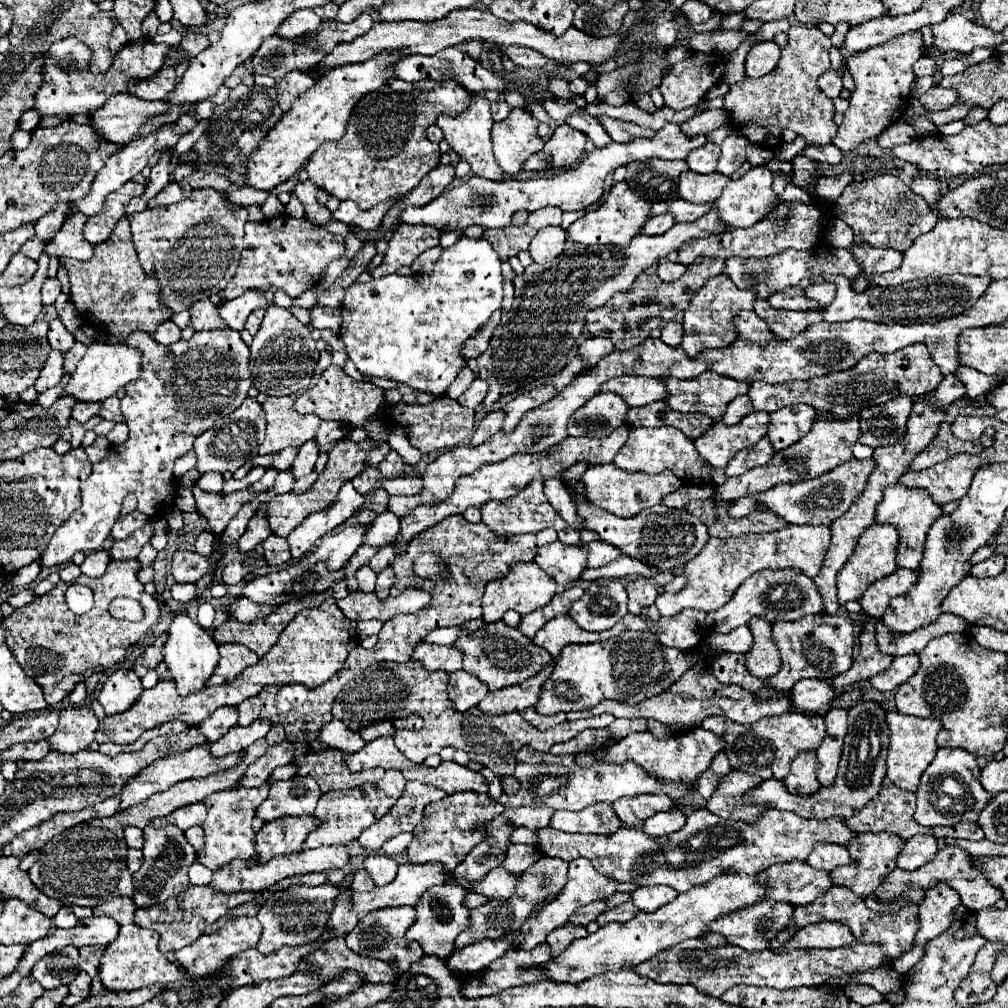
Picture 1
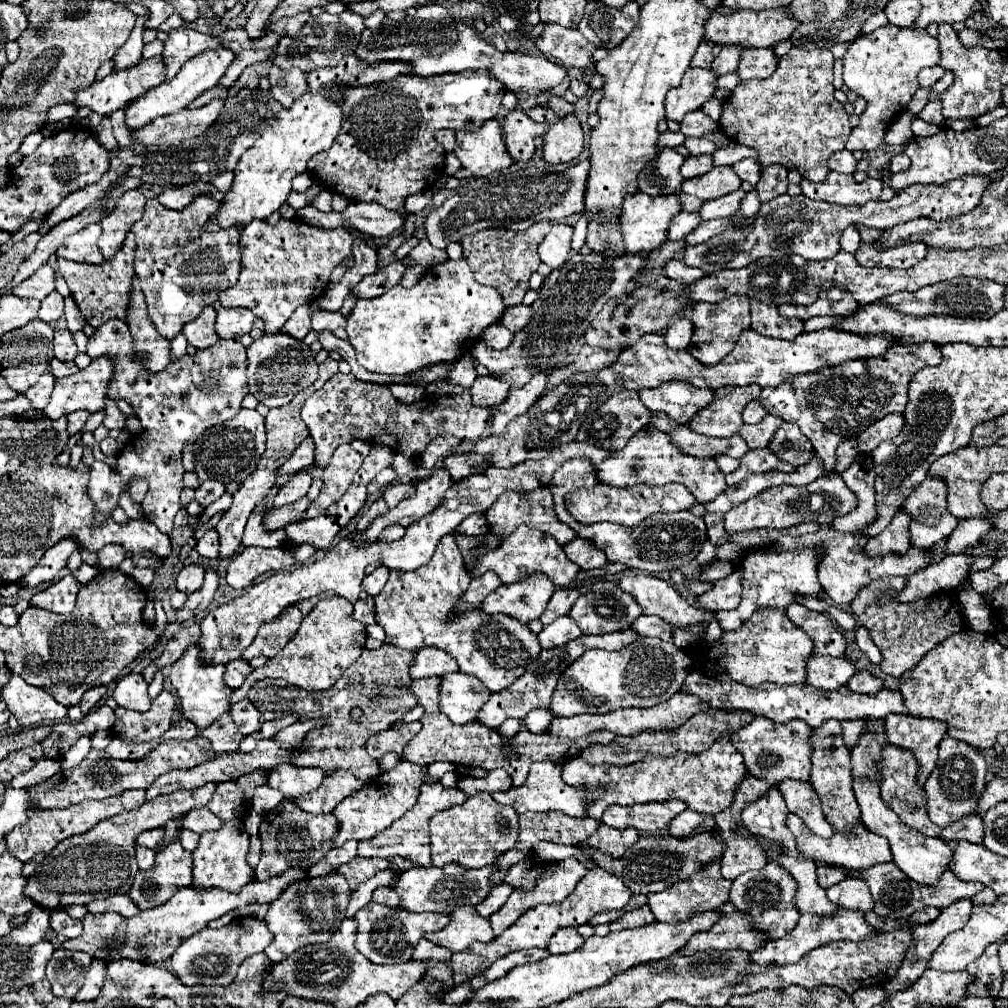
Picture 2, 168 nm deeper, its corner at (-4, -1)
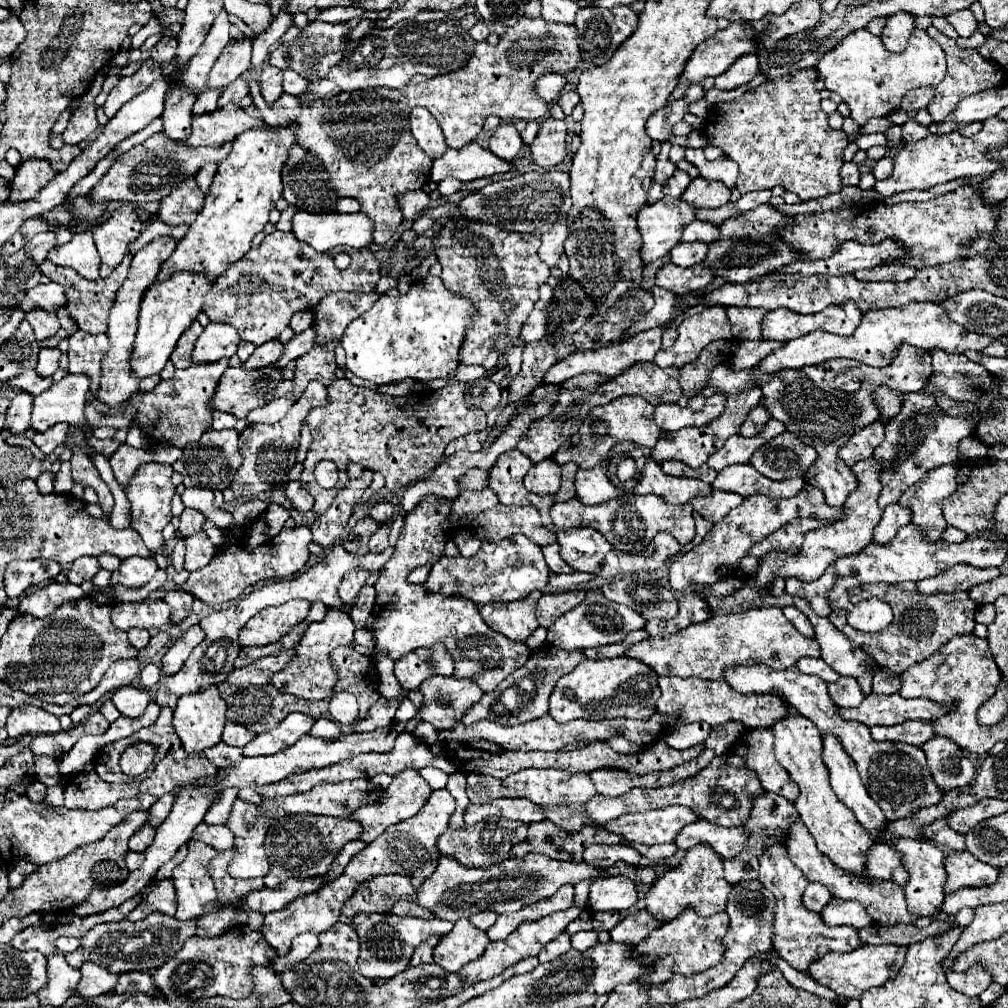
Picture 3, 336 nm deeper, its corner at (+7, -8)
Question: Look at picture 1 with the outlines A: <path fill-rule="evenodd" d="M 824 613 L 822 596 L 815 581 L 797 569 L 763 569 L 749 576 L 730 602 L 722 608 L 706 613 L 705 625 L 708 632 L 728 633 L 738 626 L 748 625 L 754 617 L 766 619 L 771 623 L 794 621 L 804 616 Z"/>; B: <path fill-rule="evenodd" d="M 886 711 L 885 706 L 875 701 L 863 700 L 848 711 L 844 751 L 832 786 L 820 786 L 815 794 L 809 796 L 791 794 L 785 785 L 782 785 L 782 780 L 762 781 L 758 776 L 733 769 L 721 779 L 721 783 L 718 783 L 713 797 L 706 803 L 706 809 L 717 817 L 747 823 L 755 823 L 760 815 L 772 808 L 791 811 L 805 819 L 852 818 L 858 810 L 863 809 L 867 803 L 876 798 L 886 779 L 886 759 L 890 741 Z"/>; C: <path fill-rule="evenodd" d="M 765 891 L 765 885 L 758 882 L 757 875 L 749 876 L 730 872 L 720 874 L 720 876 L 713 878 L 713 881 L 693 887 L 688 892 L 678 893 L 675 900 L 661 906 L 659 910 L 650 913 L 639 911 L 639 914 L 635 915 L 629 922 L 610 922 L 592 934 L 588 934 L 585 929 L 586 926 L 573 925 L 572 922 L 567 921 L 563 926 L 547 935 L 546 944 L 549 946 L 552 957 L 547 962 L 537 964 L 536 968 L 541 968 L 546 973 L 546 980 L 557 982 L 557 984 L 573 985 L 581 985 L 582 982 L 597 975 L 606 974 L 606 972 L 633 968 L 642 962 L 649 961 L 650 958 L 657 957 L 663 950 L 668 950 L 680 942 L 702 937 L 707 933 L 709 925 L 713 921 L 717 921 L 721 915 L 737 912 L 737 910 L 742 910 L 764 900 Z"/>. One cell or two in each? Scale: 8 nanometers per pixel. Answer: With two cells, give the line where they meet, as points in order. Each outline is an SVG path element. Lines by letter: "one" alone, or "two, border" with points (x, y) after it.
A: one
B: two, border (762, 781), (742, 799), (747, 804), (767, 804), (771, 808)
C: two, border (588, 934), (577, 937), (563, 951), (552, 957)

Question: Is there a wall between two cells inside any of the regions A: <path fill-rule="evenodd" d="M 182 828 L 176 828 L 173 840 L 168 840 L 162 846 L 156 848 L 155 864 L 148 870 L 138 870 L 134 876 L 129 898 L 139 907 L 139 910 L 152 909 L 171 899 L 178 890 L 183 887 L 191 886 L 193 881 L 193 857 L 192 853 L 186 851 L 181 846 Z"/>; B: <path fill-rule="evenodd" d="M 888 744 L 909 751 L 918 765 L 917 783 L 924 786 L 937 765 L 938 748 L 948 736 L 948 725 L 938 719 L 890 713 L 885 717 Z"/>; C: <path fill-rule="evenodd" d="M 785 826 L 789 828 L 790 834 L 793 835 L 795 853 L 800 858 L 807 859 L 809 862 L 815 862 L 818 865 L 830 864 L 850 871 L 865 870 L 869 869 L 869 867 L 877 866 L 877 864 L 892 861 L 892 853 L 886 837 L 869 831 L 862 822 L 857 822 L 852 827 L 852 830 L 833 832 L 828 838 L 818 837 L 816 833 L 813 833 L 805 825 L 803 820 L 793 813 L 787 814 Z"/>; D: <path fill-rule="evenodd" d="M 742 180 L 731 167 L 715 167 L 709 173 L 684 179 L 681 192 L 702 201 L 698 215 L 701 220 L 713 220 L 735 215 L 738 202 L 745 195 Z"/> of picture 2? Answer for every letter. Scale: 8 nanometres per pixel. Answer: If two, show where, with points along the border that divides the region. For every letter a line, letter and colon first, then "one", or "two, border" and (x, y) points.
A: one
B: one
C: one
D: two, border (739, 189), (720, 197), (702, 202)

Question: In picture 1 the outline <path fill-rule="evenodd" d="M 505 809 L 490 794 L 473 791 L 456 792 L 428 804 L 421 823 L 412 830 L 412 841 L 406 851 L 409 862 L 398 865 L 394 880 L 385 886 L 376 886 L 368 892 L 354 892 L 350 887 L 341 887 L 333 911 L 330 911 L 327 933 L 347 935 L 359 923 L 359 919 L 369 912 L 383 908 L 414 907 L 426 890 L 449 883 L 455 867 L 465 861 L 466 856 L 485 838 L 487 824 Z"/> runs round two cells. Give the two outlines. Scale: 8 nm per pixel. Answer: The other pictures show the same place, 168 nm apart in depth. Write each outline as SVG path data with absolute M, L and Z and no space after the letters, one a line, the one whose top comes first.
M473 791L456 792L432 802L425 807L423 819L412 830L412 841L407 849L407 858L412 864L437 862L453 873L455 867L465 861L466 856L487 834L487 824L506 809L488 793Z
M405 862L400 866L398 865L398 872L394 880L385 886L376 886L368 892L354 892L350 887L341 887L340 893L338 893L335 900L333 911L330 911L330 921L328 926L326 926L326 931L332 935L347 935L359 923L359 919L365 917L369 912L383 908L414 907L426 890L433 886L445 885L450 880L451 873L446 870L444 865L440 865L437 862L427 864Z

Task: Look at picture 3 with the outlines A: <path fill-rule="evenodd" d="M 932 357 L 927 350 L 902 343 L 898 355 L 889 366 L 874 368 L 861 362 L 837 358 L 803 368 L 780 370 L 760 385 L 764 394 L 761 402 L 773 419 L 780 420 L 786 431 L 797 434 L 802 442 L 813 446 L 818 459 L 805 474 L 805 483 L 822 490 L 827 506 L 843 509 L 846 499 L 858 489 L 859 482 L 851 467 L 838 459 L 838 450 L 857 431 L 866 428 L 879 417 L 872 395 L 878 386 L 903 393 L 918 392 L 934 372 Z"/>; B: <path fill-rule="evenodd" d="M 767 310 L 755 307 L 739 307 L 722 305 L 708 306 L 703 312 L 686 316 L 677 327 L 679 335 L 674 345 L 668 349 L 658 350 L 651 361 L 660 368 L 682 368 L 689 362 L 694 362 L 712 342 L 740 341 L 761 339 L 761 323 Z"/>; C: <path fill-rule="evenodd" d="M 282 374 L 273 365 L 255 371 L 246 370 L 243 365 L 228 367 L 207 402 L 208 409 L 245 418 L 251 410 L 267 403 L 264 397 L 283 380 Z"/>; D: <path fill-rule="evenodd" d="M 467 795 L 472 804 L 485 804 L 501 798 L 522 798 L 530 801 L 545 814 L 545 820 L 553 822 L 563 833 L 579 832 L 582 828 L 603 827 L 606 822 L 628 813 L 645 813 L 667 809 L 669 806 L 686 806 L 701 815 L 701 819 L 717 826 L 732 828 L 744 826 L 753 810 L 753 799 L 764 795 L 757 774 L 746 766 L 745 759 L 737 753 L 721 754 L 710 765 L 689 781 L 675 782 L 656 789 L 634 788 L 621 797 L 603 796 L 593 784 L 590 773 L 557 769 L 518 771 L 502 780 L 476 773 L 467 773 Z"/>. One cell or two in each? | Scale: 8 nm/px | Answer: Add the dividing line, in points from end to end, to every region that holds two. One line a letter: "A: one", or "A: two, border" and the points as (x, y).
A: one
B: two, border (726, 307), (725, 313), (731, 325), (733, 340)
C: one
D: two, border (598, 794), (594, 795), (584, 805), (584, 810), (601, 826)

